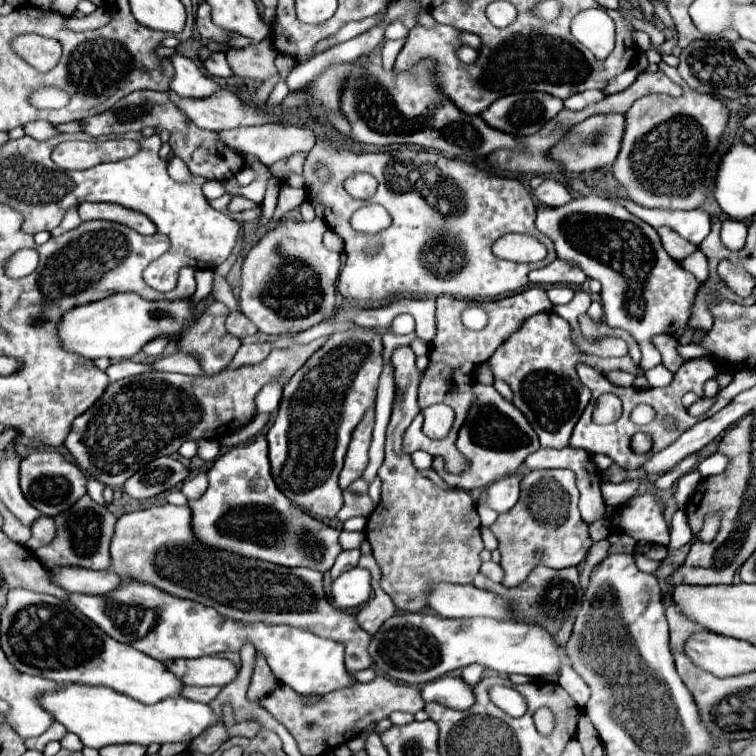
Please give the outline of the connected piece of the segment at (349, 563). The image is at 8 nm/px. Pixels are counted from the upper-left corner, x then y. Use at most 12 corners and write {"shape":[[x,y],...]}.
{"shape":[[344,550],[332,566],[332,578],[358,565],[360,550]]}

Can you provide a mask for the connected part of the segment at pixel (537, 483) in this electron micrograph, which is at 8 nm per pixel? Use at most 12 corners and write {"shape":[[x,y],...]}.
{"shape":[[532,470],[490,526],[504,586],[578,566],[592,538],[570,470]]}

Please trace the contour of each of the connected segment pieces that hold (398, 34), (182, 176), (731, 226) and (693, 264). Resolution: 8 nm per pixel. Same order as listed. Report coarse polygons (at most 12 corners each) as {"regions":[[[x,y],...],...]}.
{"regions":[[[398,22],[390,24],[385,38],[406,38],[409,30]],[[170,158],[168,174],[176,182],[192,180],[180,158]],[[722,222],[722,244],[742,250],[746,244],[746,222]],[[696,250],[680,264],[700,282],[708,280],[708,262]]]}

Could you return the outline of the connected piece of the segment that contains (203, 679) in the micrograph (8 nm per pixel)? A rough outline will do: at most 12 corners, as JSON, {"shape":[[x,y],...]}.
{"shape":[[220,656],[164,664],[188,686],[226,686],[240,666]]}

